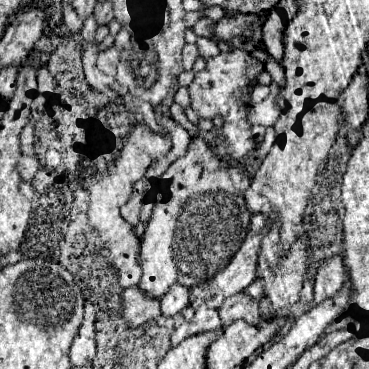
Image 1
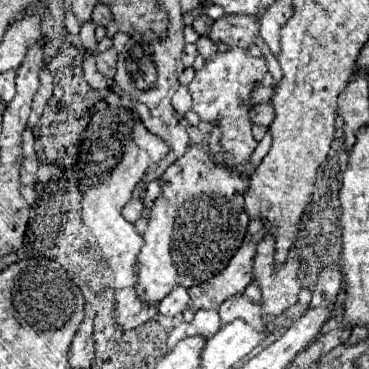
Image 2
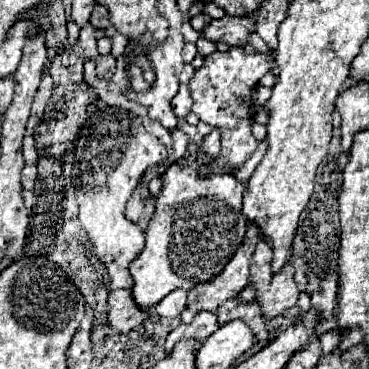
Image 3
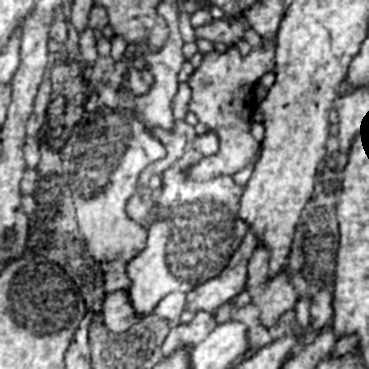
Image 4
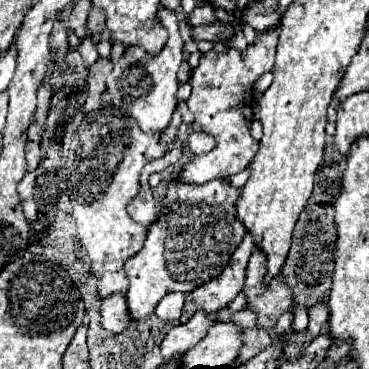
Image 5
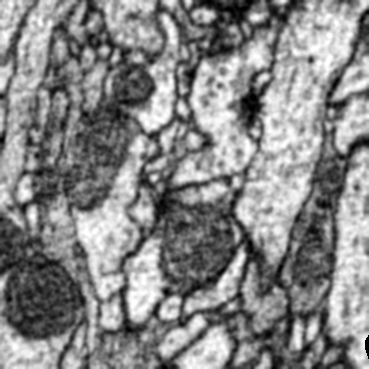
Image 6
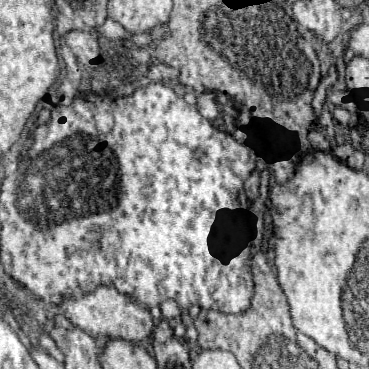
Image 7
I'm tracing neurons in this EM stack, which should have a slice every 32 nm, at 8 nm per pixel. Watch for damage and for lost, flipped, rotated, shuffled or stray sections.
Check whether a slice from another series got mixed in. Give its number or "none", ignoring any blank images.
7

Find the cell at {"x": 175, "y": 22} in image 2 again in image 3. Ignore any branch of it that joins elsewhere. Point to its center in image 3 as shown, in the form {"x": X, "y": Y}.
{"x": 150, "y": 73}

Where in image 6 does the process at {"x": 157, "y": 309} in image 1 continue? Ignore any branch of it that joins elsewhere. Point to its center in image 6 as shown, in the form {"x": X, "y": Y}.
{"x": 112, "y": 315}

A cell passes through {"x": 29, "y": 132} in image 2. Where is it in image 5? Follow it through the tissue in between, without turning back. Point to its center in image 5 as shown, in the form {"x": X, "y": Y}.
{"x": 33, "y": 153}

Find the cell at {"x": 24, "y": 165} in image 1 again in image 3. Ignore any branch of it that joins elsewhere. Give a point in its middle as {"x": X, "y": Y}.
{"x": 29, "y": 175}

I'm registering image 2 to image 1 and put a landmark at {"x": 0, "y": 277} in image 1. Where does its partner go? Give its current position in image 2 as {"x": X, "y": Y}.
{"x": 0, "y": 277}

